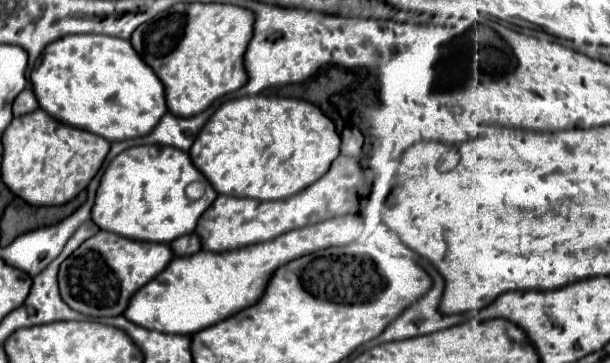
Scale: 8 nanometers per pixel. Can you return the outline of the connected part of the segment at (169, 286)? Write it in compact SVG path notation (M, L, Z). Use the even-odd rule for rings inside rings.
M344 215L316 225L308 225L304 229L296 229L292 233L284 233L268 243L250 245L248 249L236 249L236 253L200 251L192 257L174 257L174 261L168 265L168 269L164 269L164 273L160 273L160 277L154 277L148 285L144 285L144 289L140 289L132 297L128 309L124 311L124 317L134 325L150 331L194 335L200 329L206 329L230 317L232 313L254 305L264 285L268 283L268 277L280 265L316 249L354 243L362 235L362 231L364 223L358 215Z

